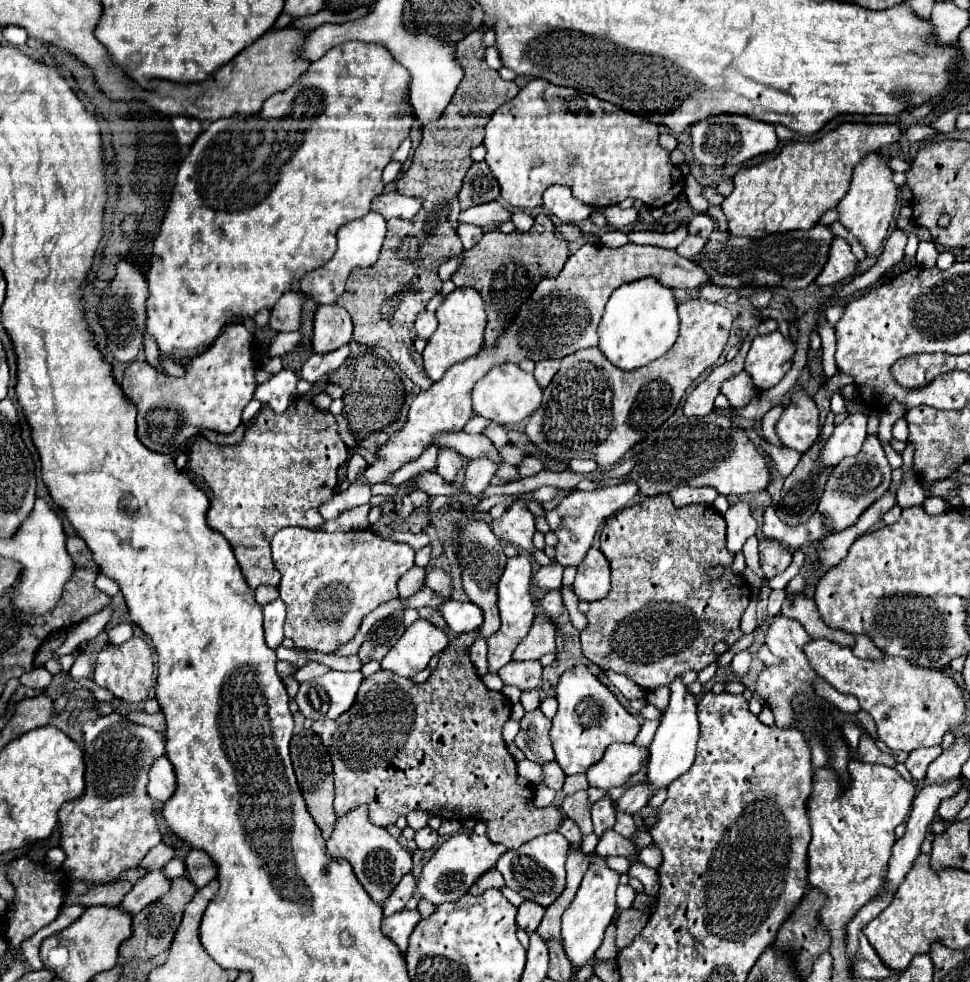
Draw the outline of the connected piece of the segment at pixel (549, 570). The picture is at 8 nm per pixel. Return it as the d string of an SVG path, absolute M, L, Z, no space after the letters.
M556 561L541 567L533 576L534 586L539 589L560 589L562 586L564 567Z

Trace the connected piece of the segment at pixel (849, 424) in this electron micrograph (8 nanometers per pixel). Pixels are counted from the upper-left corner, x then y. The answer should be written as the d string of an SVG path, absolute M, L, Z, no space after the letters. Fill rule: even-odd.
M851 413L841 425L835 427L831 439L825 443L819 461L821 465L837 465L843 457L857 455L867 437L867 415Z

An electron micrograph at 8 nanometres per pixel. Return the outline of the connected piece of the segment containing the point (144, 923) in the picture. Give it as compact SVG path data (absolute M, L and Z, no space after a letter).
M187 877L173 879L171 891L161 901L153 903L149 907L149 911L141 911L141 913L133 915L133 935L121 945L121 957L127 959L127 961L129 959L151 959L151 957L167 951L173 937L175 937L175 931L177 931L177 927L181 923L183 909L187 905L187 901L193 899L195 893L197 893L197 887Z

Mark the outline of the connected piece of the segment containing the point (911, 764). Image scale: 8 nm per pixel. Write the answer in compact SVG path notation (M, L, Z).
M931 747L931 749L915 749L913 753L909 753L905 767L909 769L909 773L913 775L915 781L921 781L925 777L929 763L935 761L935 757L939 757L941 751L943 751L941 747Z

